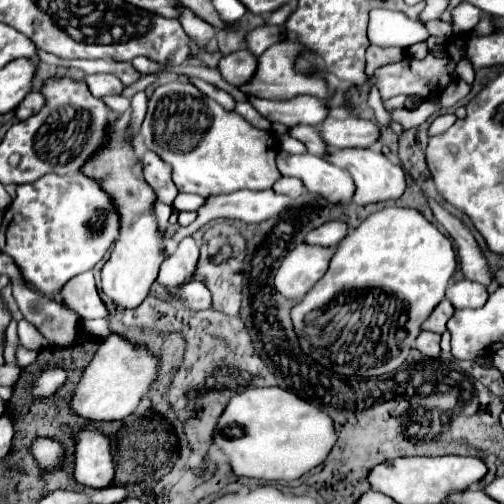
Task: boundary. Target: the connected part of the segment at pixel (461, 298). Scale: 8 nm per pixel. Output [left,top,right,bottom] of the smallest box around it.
[446,280,488,310]

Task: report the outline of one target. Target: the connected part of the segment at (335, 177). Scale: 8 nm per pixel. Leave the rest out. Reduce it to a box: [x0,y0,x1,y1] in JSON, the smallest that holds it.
[278,152,354,204]

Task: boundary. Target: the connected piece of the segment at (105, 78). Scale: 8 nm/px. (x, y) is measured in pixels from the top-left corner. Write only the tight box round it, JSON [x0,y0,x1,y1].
[86,74,126,98]

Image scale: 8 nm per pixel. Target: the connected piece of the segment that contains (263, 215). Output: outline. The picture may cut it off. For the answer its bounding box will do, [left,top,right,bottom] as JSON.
[172,190,290,247]

